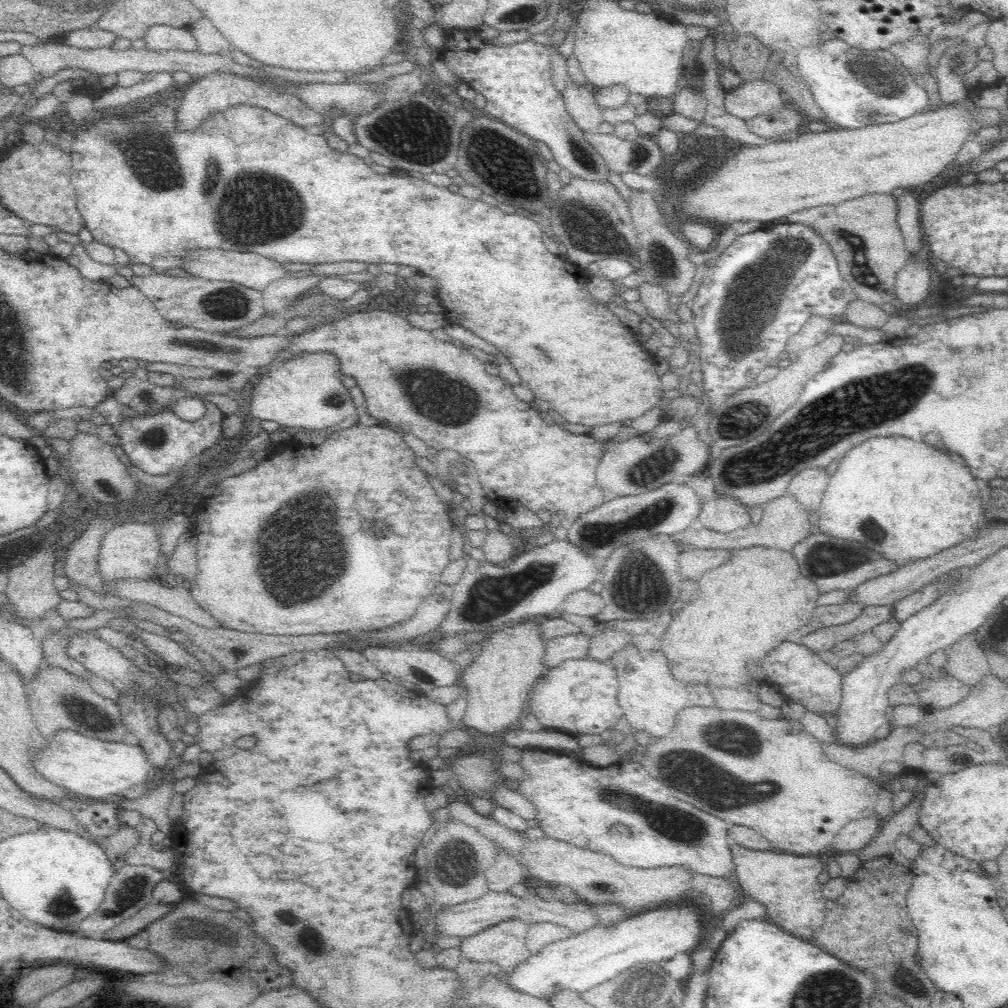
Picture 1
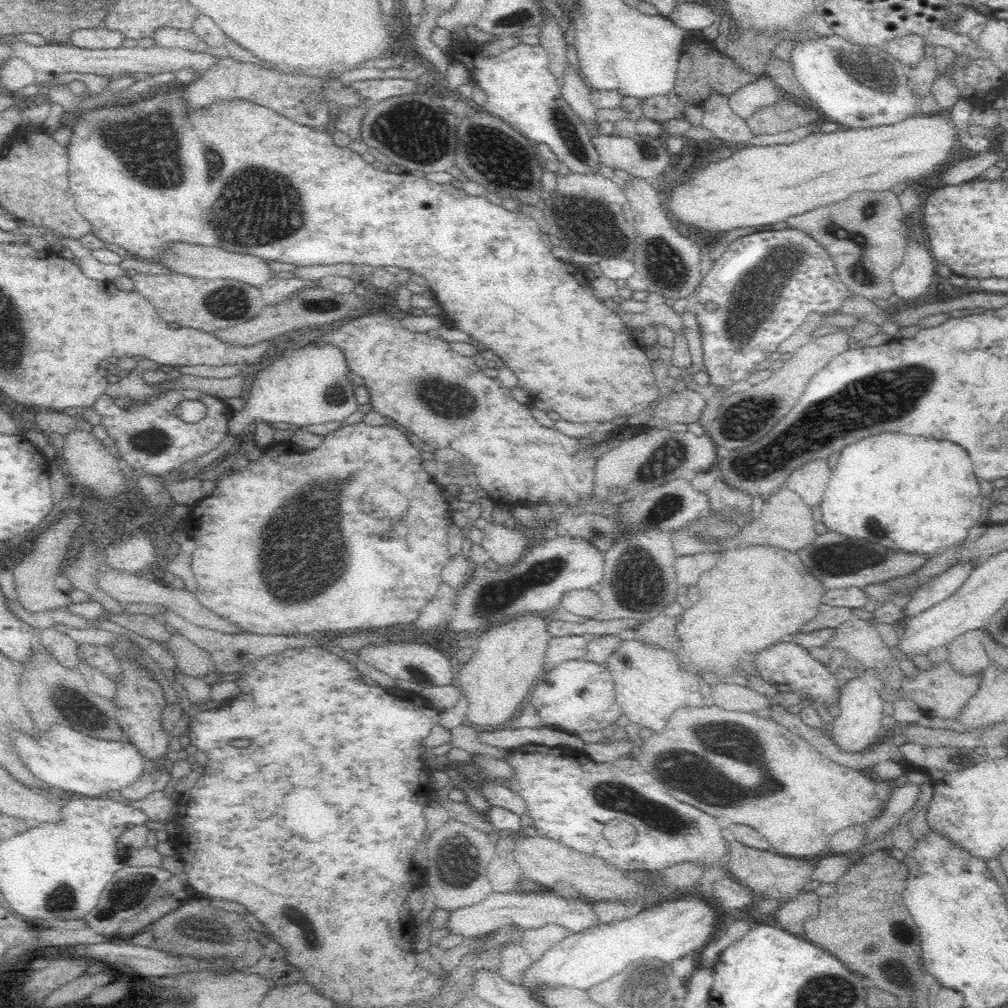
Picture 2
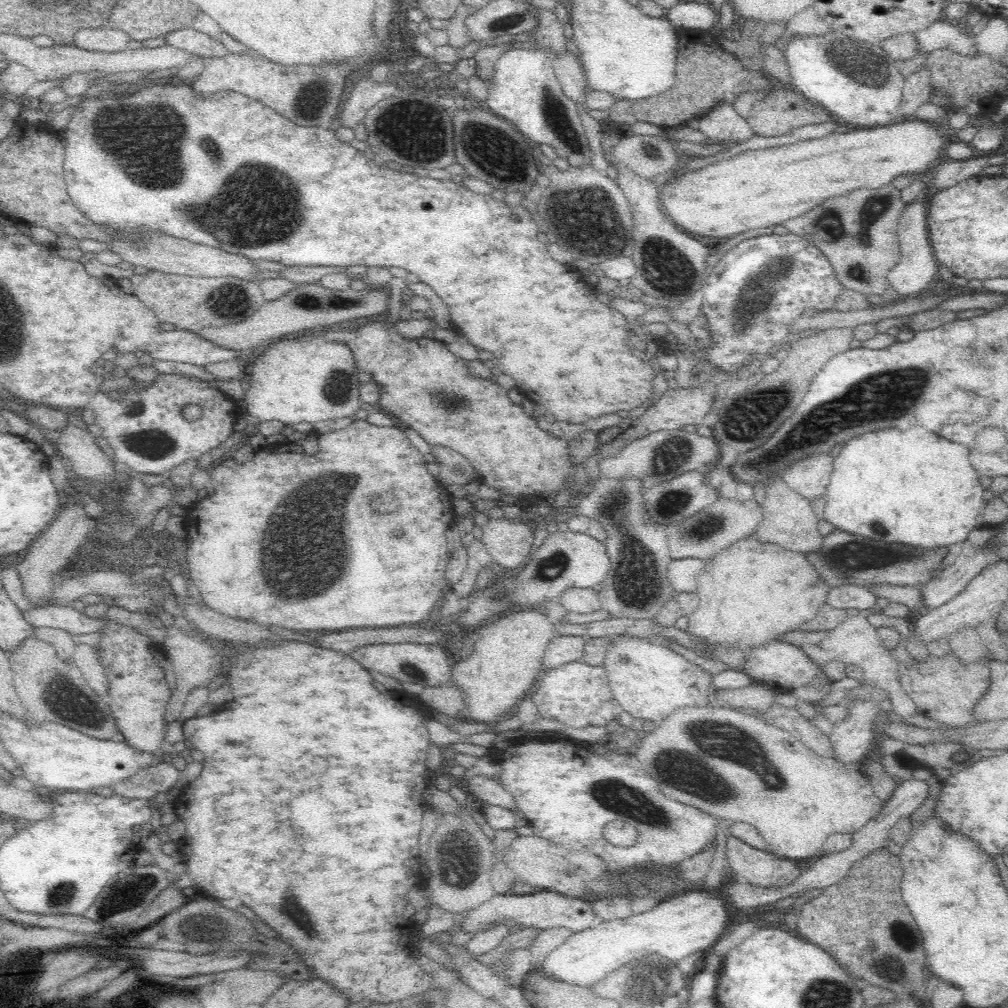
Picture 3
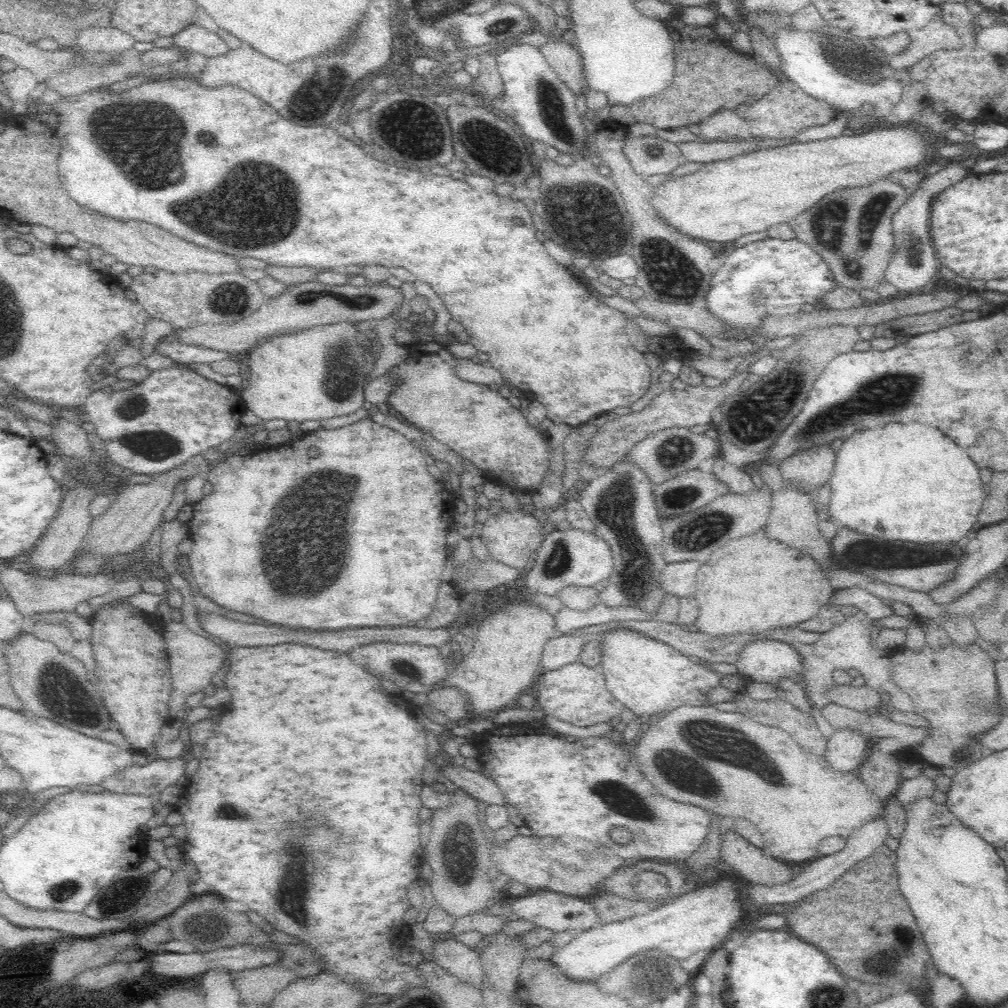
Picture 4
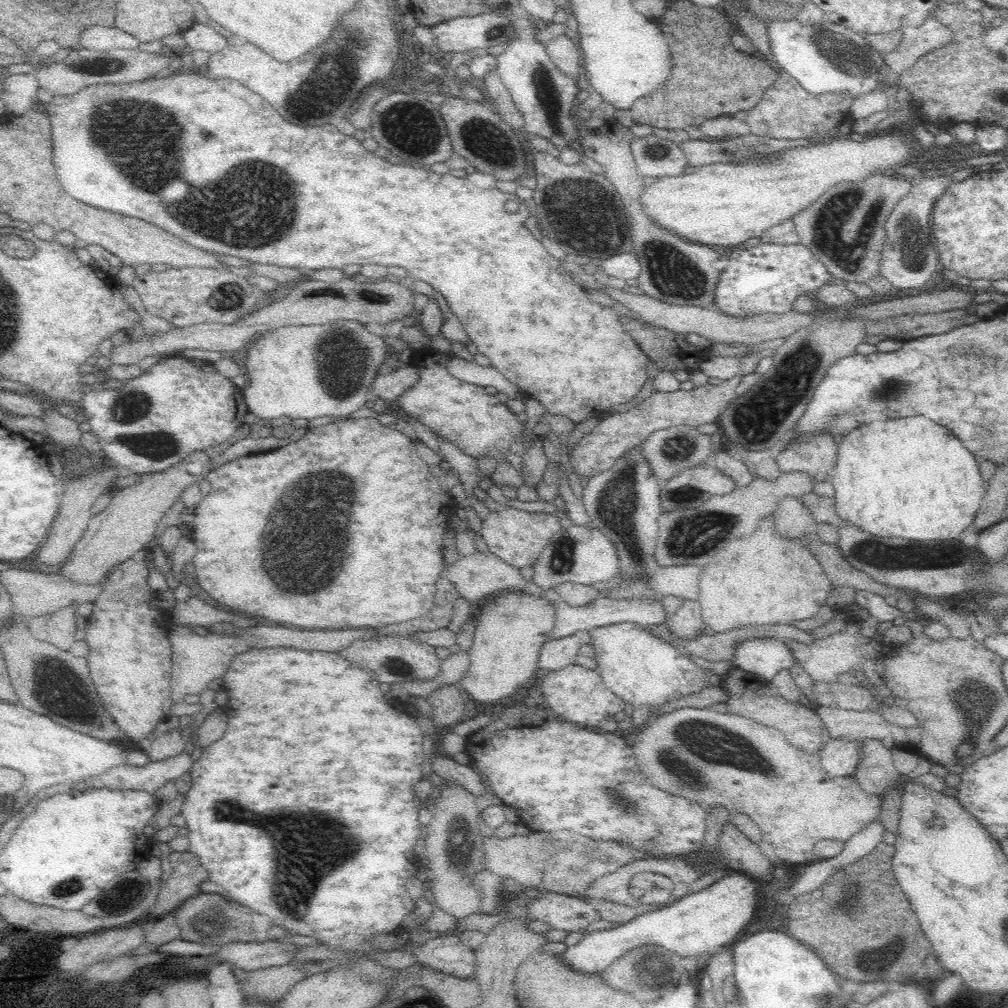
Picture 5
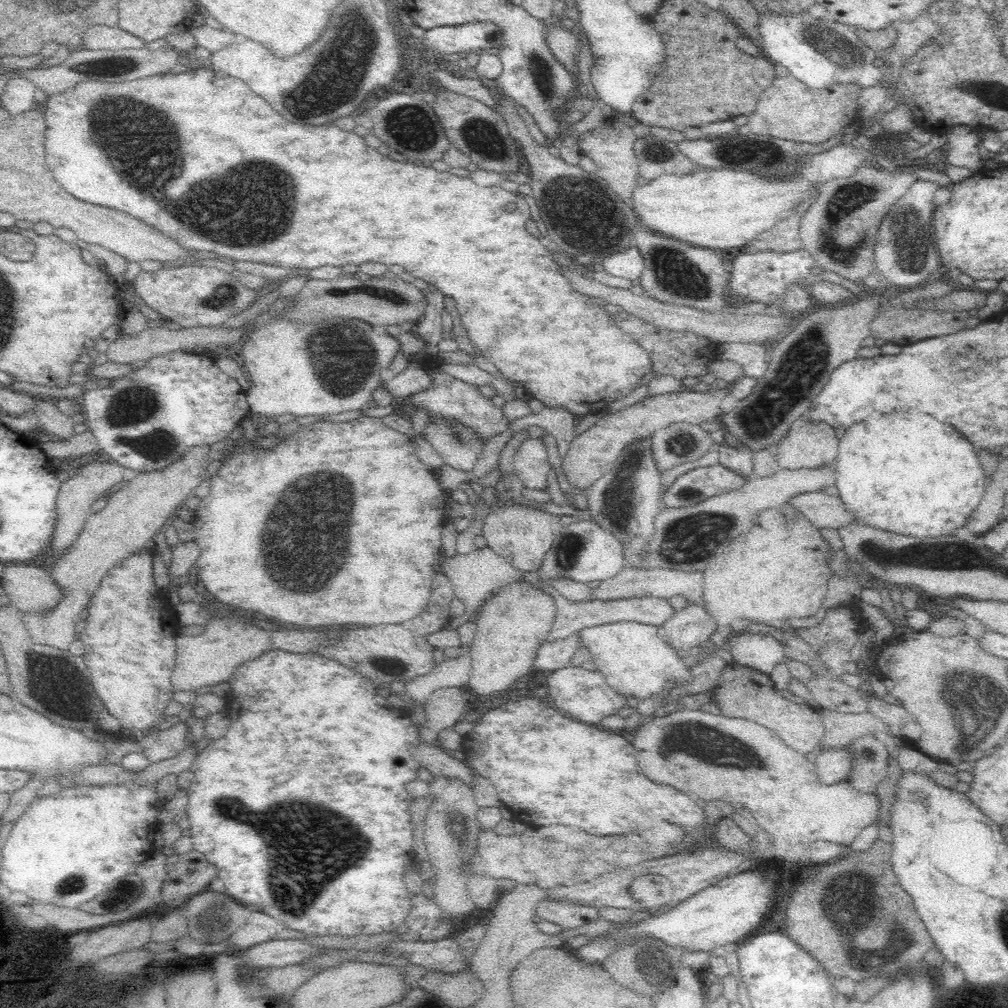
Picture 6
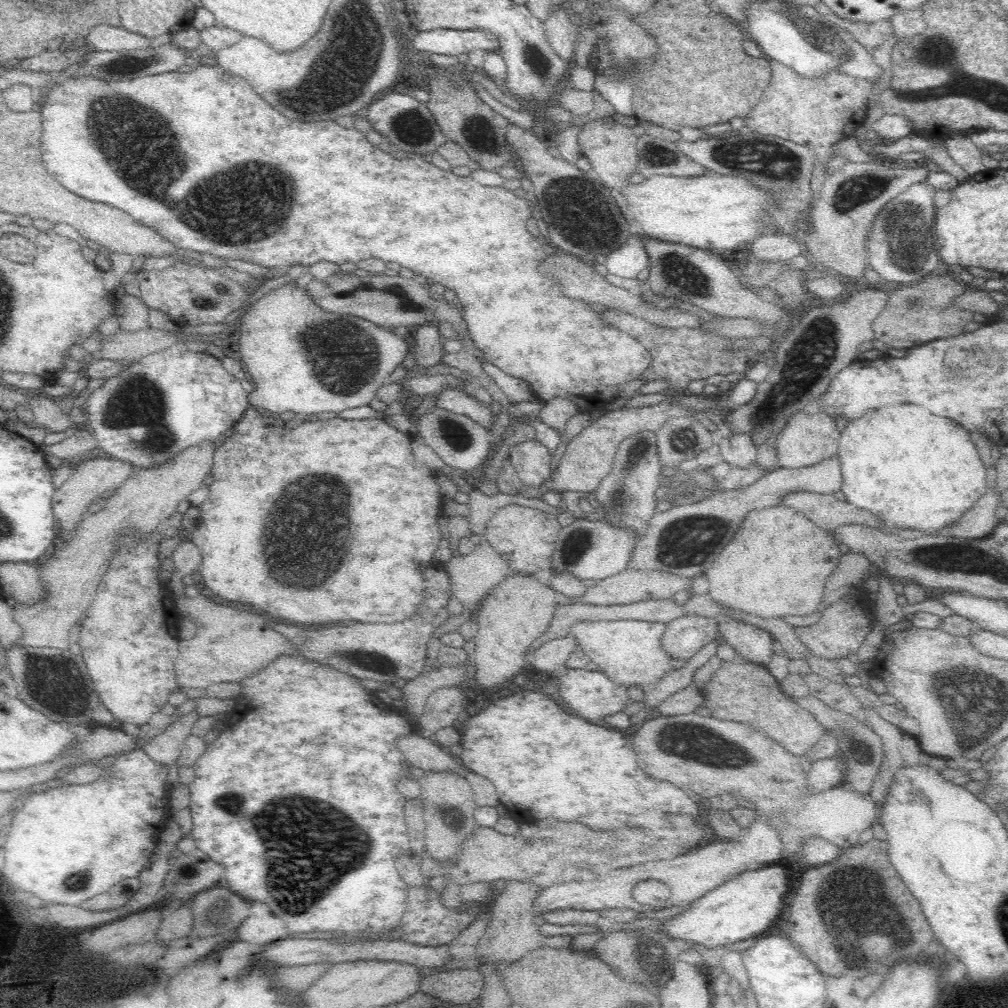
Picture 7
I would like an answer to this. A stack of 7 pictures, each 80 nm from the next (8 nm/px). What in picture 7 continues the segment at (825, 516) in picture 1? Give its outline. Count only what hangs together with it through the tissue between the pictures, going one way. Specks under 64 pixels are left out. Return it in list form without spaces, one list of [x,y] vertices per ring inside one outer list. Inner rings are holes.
[[[904,404],[904,406],[888,406],[888,408],[880,408],[876,412],[869,412],[862,418],[852,420],[848,423],[846,429],[840,433],[839,446],[837,452],[838,463],[840,463],[840,474],[842,475],[842,484],[840,484],[840,490],[844,495],[844,500],[848,503],[860,508],[870,511],[870,513],[878,517],[878,521],[884,523],[885,528],[890,529],[904,529],[904,530],[919,530],[926,535],[939,534],[939,530],[949,527],[957,520],[960,520],[964,516],[965,512],[968,512],[969,508],[972,508],[978,501],[980,496],[984,496],[986,492],[986,467],[982,465],[980,456],[976,452],[976,446],[972,444],[968,432],[960,426],[960,424],[954,424],[952,420],[948,418],[938,418],[934,414],[930,414],[926,408],[922,406],[916,406],[916,404]]]

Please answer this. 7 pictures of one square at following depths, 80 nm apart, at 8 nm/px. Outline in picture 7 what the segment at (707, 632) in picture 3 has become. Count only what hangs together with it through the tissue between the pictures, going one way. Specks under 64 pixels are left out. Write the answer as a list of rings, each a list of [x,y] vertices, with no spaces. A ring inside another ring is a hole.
[[[782,504],[750,512],[739,528],[736,538],[727,544],[716,558],[712,568],[704,572],[708,579],[708,595],[728,610],[742,610],[760,618],[804,616],[820,610],[827,578],[840,563],[840,550],[834,534],[816,526],[804,513],[796,512]]]

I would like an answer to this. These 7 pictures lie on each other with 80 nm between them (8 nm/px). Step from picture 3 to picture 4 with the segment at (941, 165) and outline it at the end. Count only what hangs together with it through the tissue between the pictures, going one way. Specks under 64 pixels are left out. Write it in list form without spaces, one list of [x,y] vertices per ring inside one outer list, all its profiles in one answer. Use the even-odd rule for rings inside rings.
[[[943,163],[942,168],[936,174],[927,177],[912,189],[906,202],[895,212],[892,217],[893,237],[895,250],[893,259],[885,270],[885,282],[894,285],[900,293],[905,295],[917,289],[922,290],[924,286],[933,281],[939,270],[937,257],[932,246],[929,235],[930,208],[936,194],[940,194],[945,188],[960,182],[969,174],[974,174],[972,168],[960,163]]]

